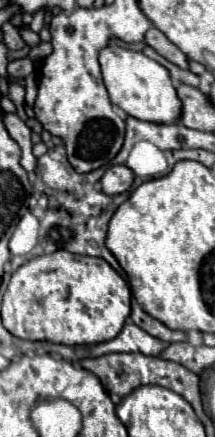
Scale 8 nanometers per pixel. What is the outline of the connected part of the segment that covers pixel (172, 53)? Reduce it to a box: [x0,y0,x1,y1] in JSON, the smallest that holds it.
[146,28,188,70]

